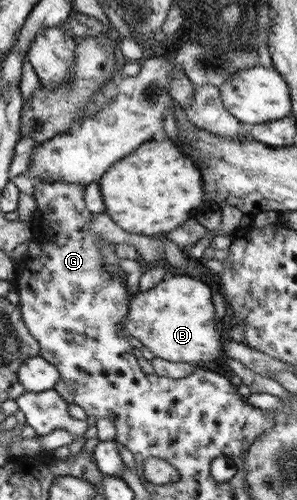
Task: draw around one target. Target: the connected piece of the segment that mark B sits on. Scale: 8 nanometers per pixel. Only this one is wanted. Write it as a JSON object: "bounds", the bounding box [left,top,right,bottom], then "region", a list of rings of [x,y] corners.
{"bounds":[122,272,224,365],"region":[[[179,272],[177,275],[168,274],[147,291],[137,291],[130,298],[128,312],[124,317],[122,327],[127,335],[138,339],[143,347],[158,357],[170,362],[201,365],[203,361],[222,360],[224,357],[221,343],[222,330],[220,324],[213,320],[213,303],[210,298],[211,285],[201,279],[196,279]]]}

